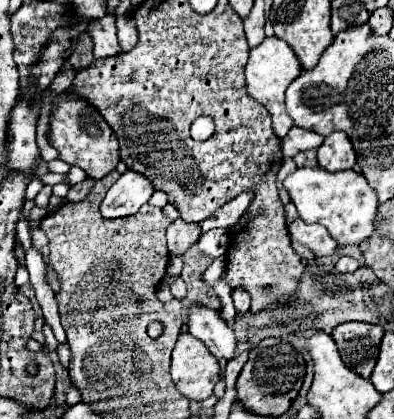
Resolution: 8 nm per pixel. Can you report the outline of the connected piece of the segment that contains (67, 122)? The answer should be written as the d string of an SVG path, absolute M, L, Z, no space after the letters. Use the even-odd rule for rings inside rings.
M60 94L54 100L48 140L58 150L60 160L64 160L70 166L82 168L88 174L88 178L94 178L94 180L100 180L112 170L116 170L120 162L118 138L114 130L104 122L104 118L98 114L94 106L90 106L88 102L82 102L82 98L76 98L76 96L66 98L66 94Z

